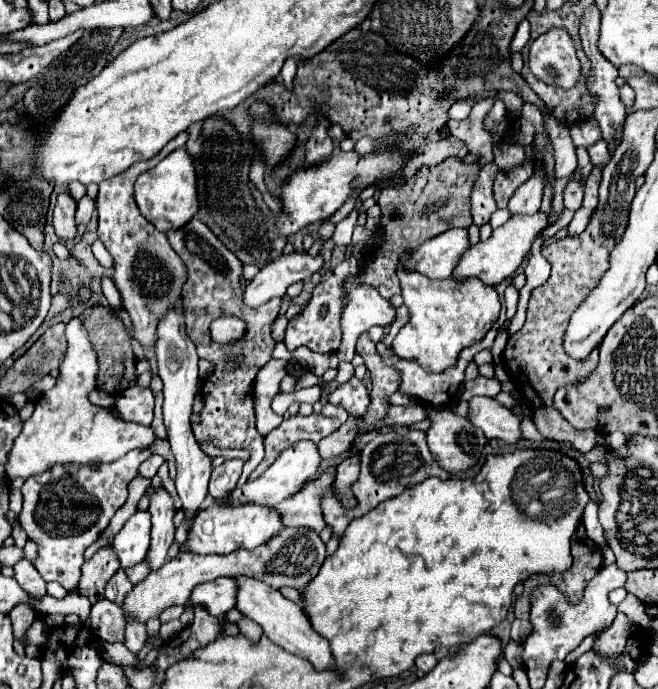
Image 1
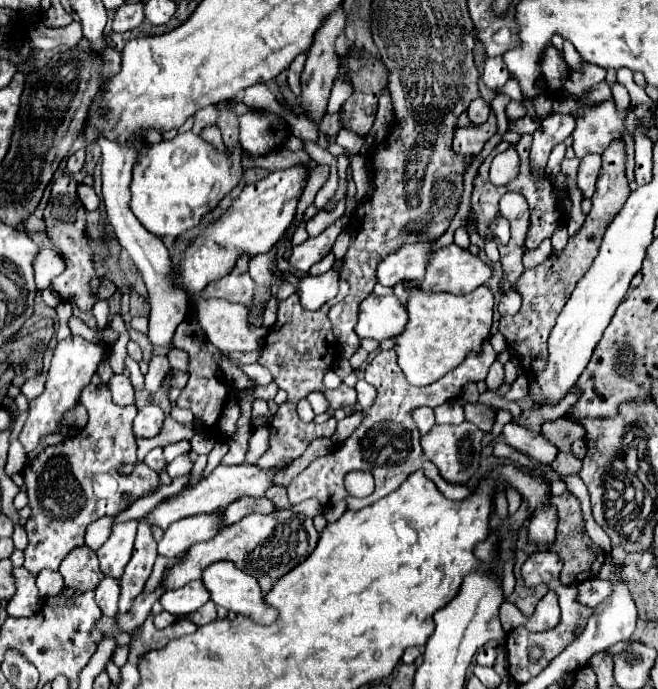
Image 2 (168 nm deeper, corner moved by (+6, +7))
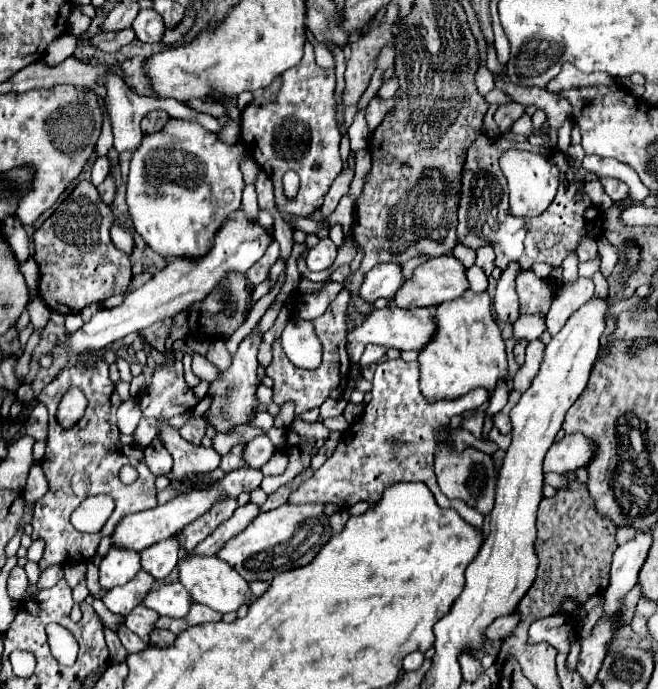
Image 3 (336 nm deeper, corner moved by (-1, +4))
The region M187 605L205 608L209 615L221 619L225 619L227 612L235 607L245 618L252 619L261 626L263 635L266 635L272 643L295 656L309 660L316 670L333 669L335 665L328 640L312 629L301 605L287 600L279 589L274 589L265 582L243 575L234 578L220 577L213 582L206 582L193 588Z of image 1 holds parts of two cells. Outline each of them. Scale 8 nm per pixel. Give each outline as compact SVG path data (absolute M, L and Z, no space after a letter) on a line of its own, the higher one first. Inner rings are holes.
M239 575L234 579L237 583L235 608L242 612L245 618L252 619L261 626L263 635L266 635L272 643L281 646L283 650L309 660L316 670L333 669L335 663L329 642L312 629L310 620L301 605L287 600L279 589L274 589L255 578Z
M220 577L213 582L206 582L193 588L192 594L189 597L187 605L189 607L201 607L205 608L205 611L209 612L209 615L216 618L225 619L225 615L229 610L234 609L236 606L237 596L237 583L233 577Z

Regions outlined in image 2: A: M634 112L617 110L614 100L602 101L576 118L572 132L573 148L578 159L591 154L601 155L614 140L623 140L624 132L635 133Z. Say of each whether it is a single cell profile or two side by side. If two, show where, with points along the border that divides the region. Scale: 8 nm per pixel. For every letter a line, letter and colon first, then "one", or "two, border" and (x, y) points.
A: one

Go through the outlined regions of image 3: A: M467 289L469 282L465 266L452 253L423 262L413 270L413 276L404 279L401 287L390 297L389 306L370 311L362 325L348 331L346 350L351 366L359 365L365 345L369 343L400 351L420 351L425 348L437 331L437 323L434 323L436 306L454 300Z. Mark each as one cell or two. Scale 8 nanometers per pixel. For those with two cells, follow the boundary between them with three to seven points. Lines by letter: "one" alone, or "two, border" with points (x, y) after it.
A: two, border (389, 305), (404, 308), (416, 306), (432, 306), (434, 308)

